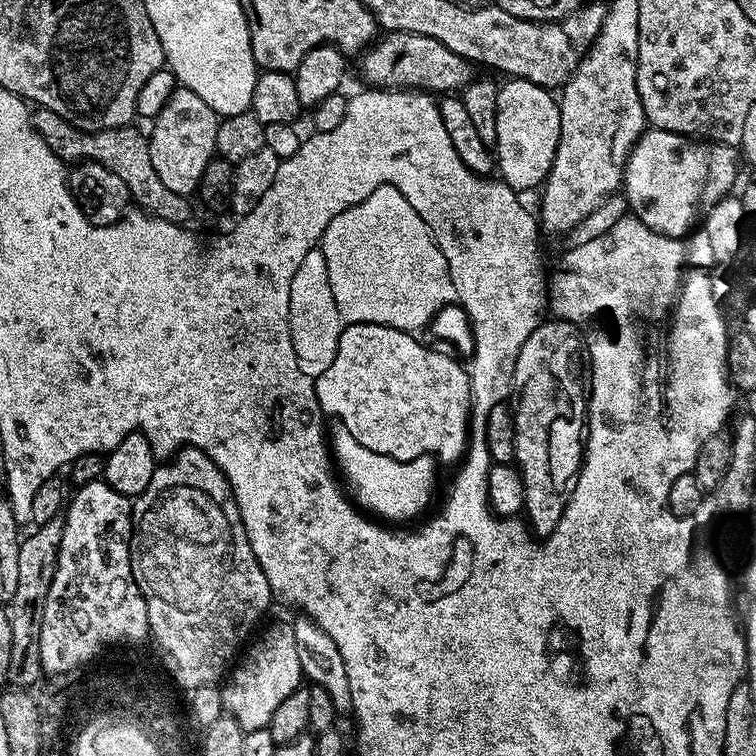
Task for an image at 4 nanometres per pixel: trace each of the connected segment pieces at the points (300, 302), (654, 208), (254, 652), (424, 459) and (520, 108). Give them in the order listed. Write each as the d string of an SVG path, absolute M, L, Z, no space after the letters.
M315 248L303 256L291 279L288 294L288 312L284 324L288 328L290 344L297 361L312 363L332 360L342 330L340 319L333 308L333 297L326 284L324 256Z
M649 127L637 138L632 153L628 156L624 167L622 193L627 200L631 215L637 216L643 224L650 226L650 230L663 236L686 236L701 223L709 208L714 207L719 200L724 199L735 189L732 187L736 184L739 163L741 164L741 161L738 159L737 149L731 144L717 144Z
M290 626L268 628L261 640L255 640L247 645L248 653L246 648L222 684L223 707L245 730L267 728L270 718L274 718L274 710L302 684L298 642L294 642L294 630Z
M338 422L323 423L321 445L325 464L337 483L337 491L348 508L356 509L361 520L377 516L380 522L412 522L416 515L432 500L432 487L436 484L437 461L432 456L414 456L398 461L384 452L374 452L356 440L356 428Z
M516 77L498 89L495 106L494 160L500 178L513 191L523 192L547 179L561 134L561 112L555 95L540 84Z

